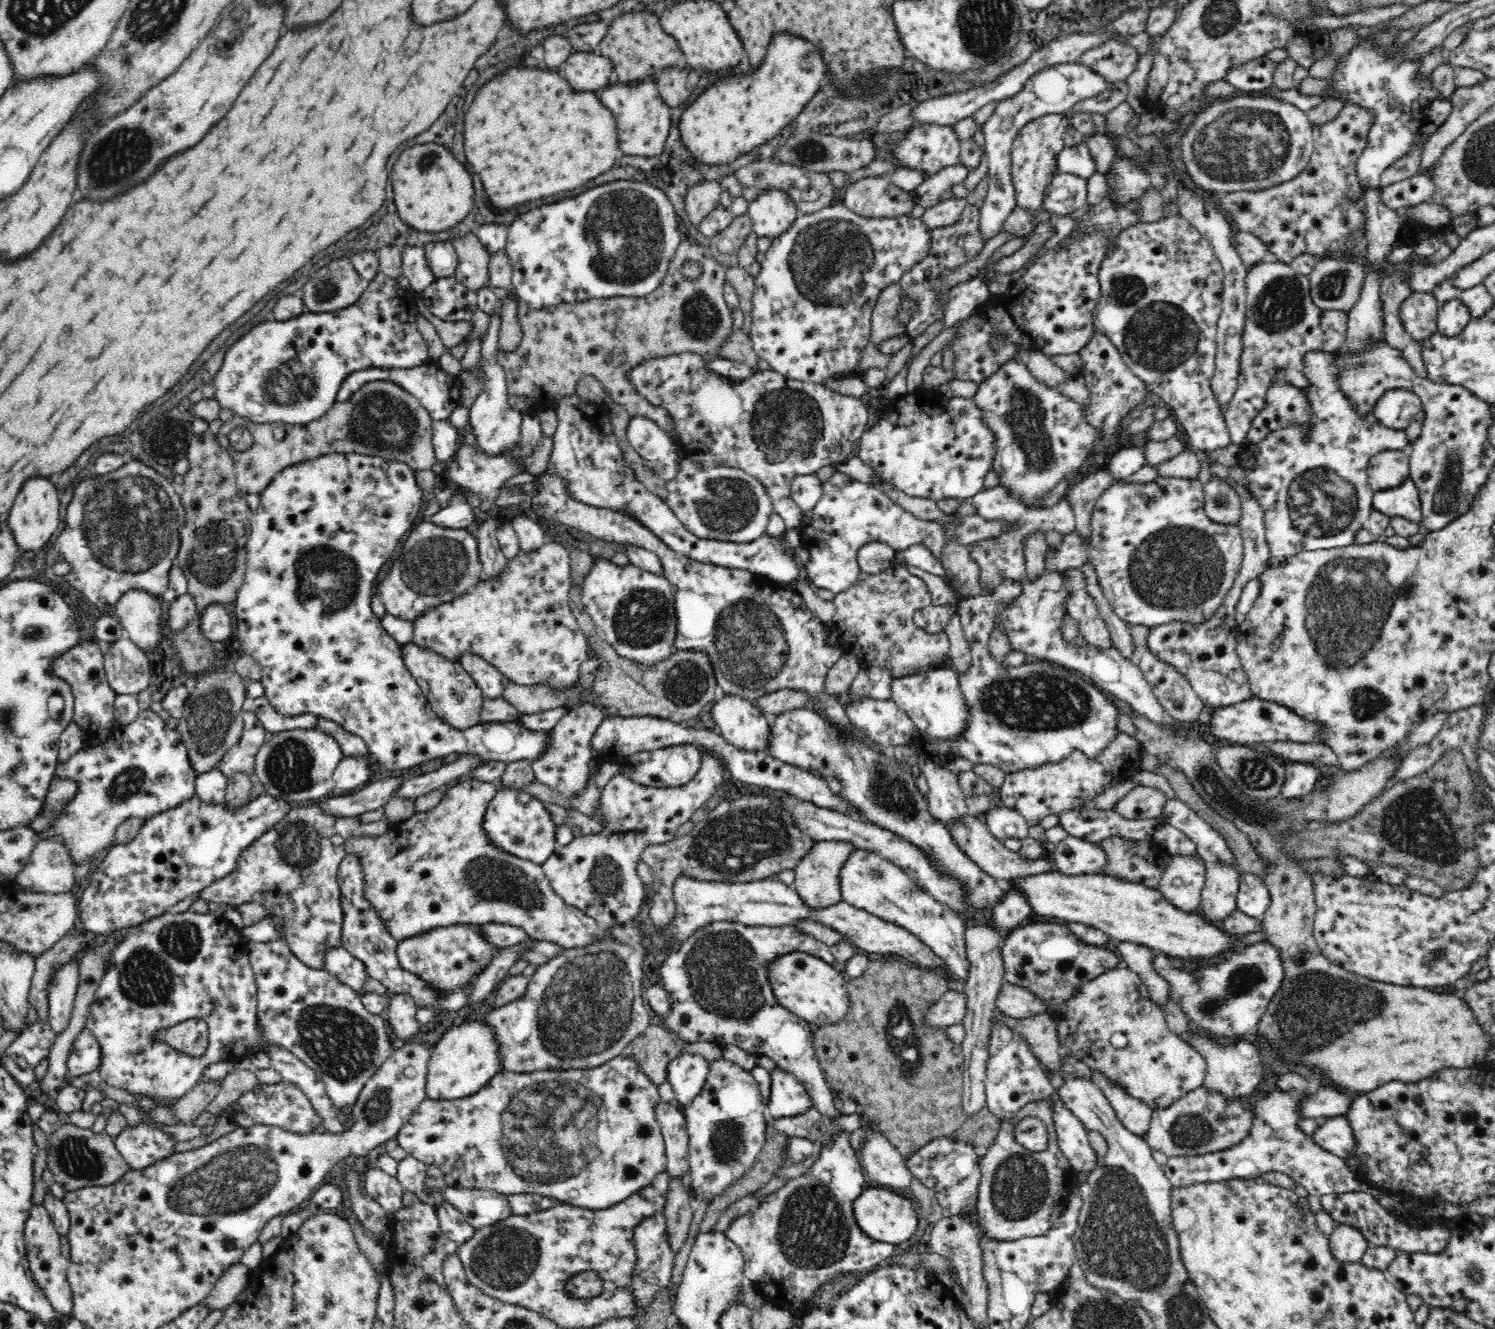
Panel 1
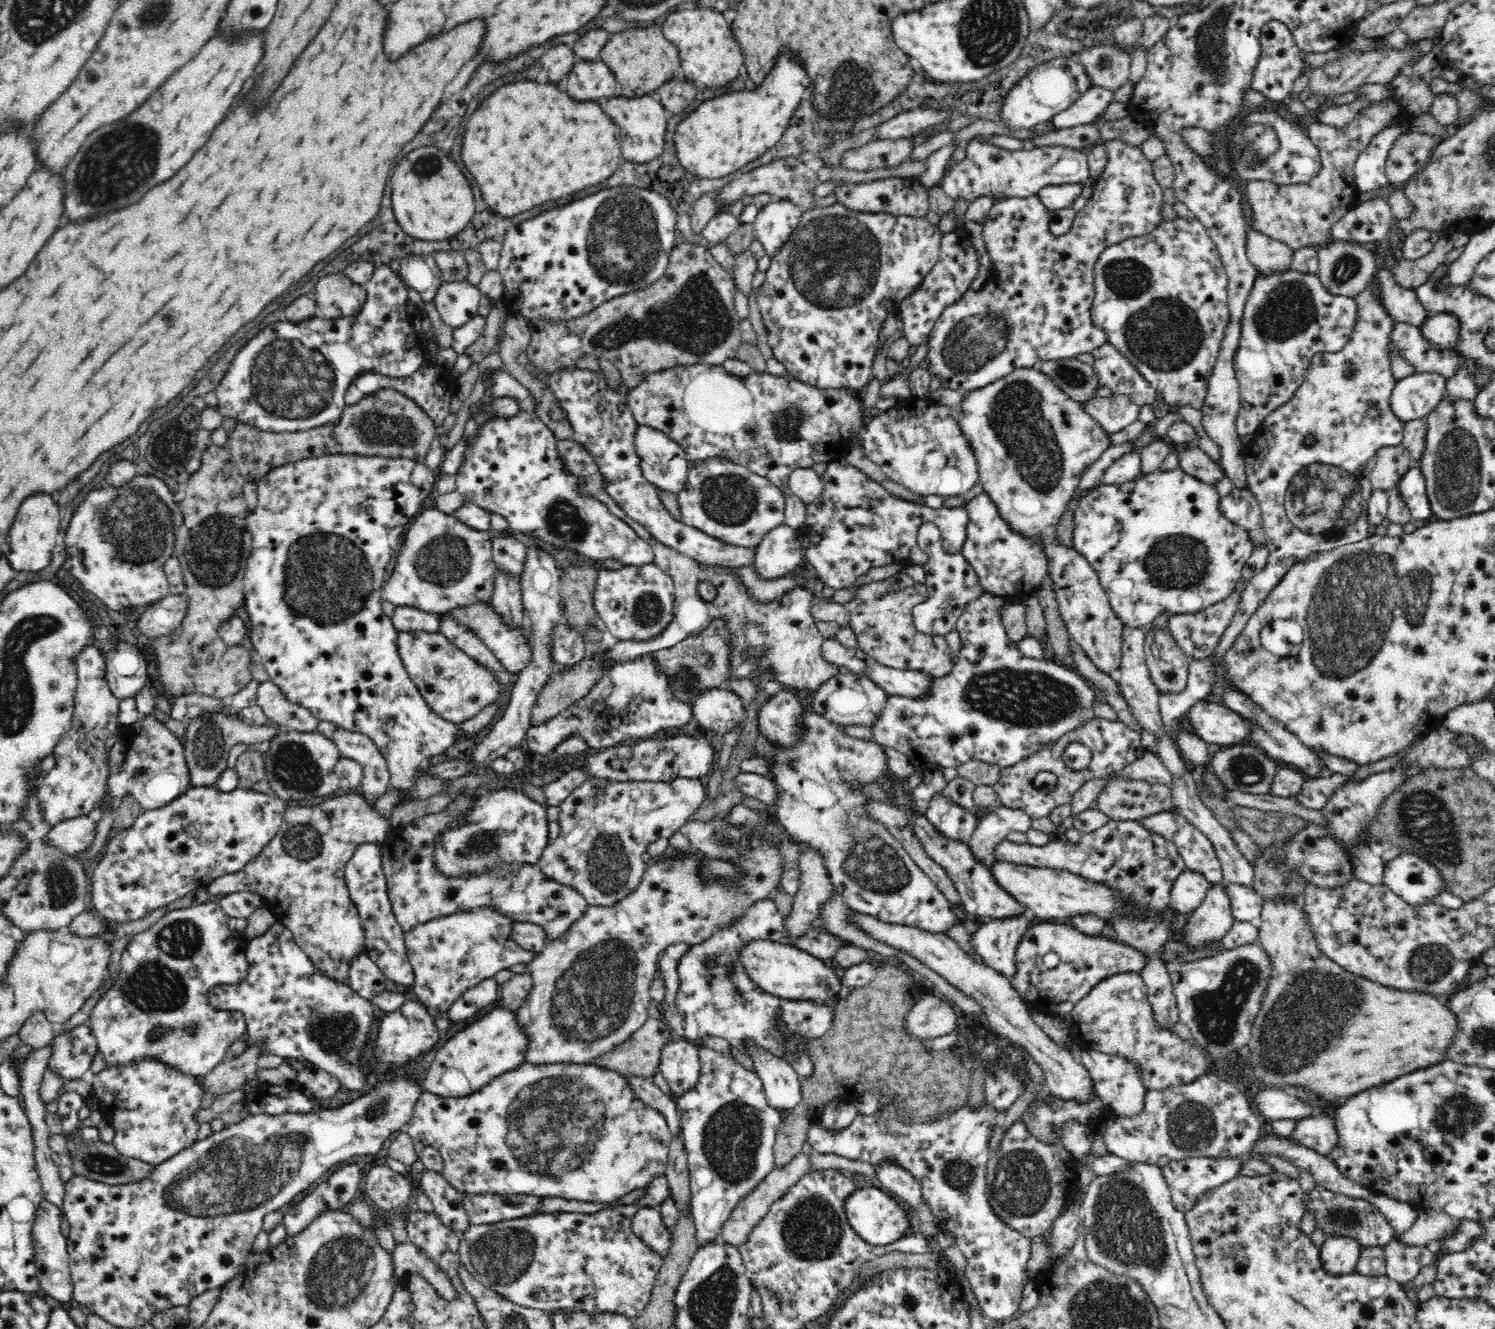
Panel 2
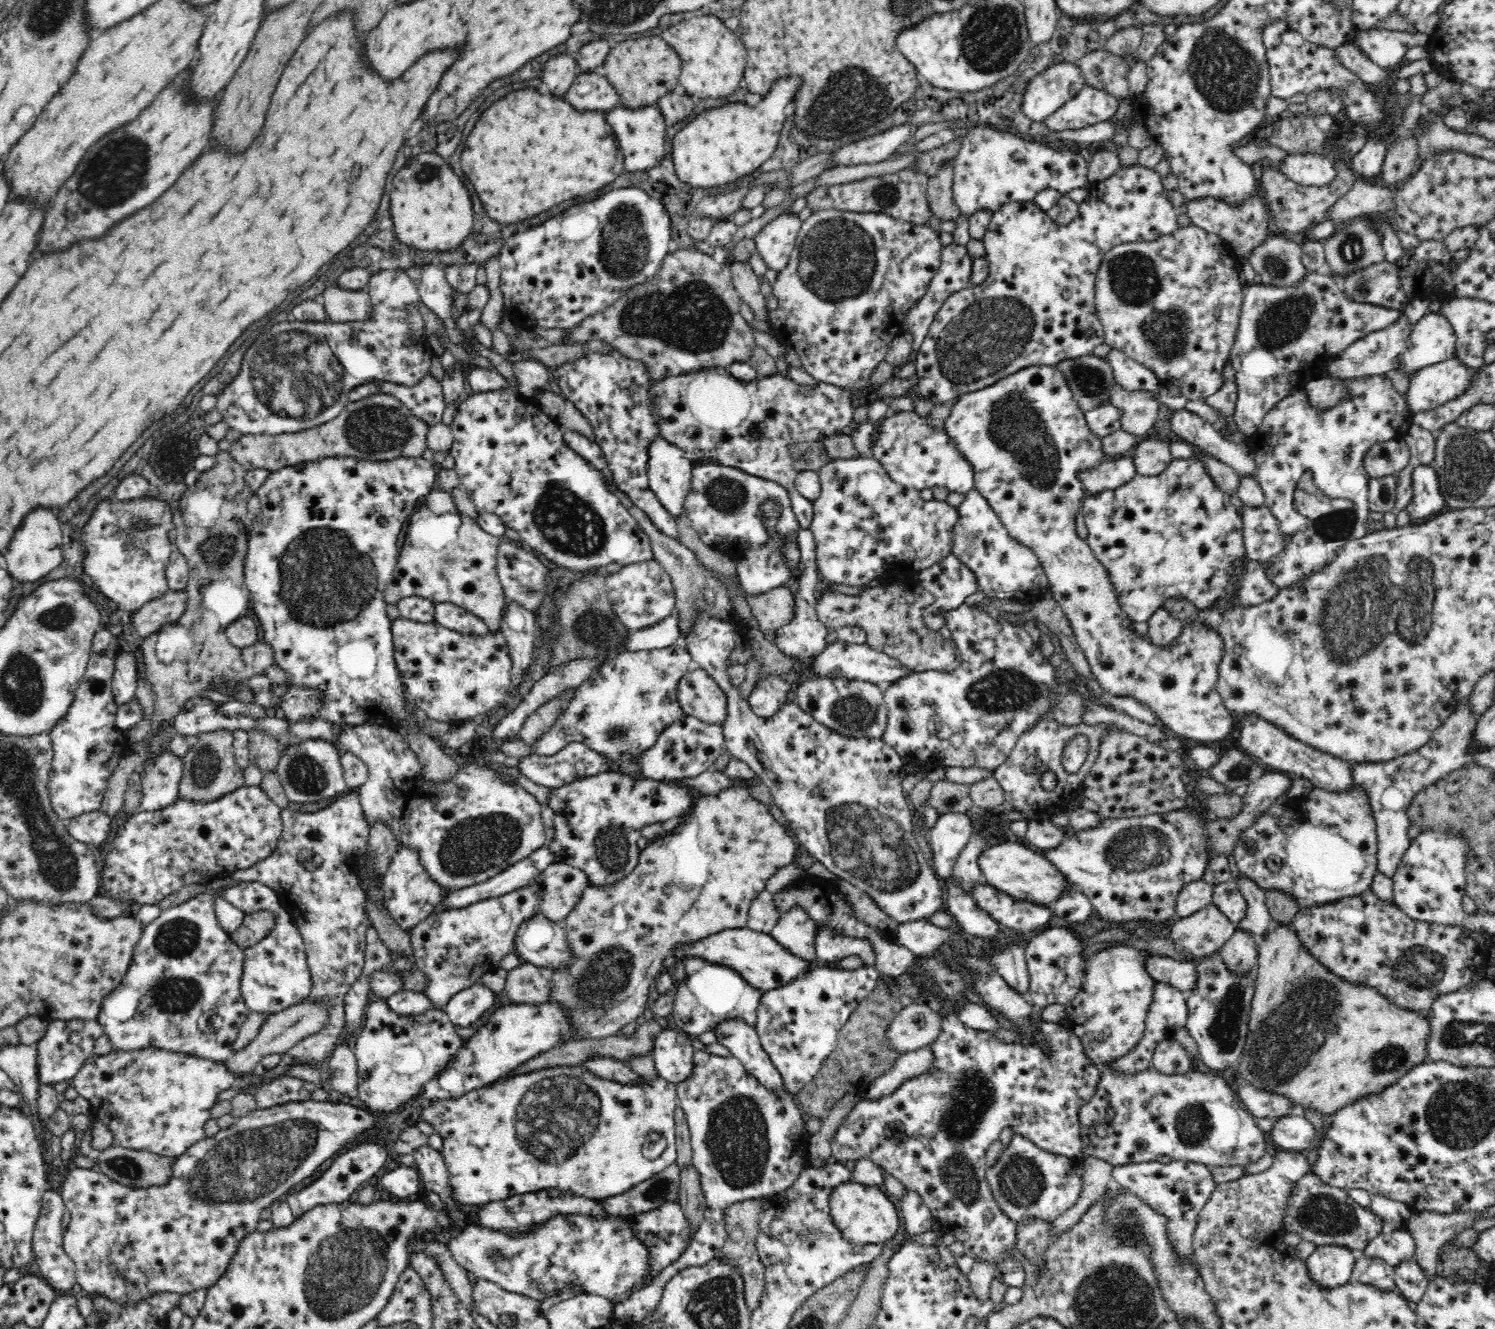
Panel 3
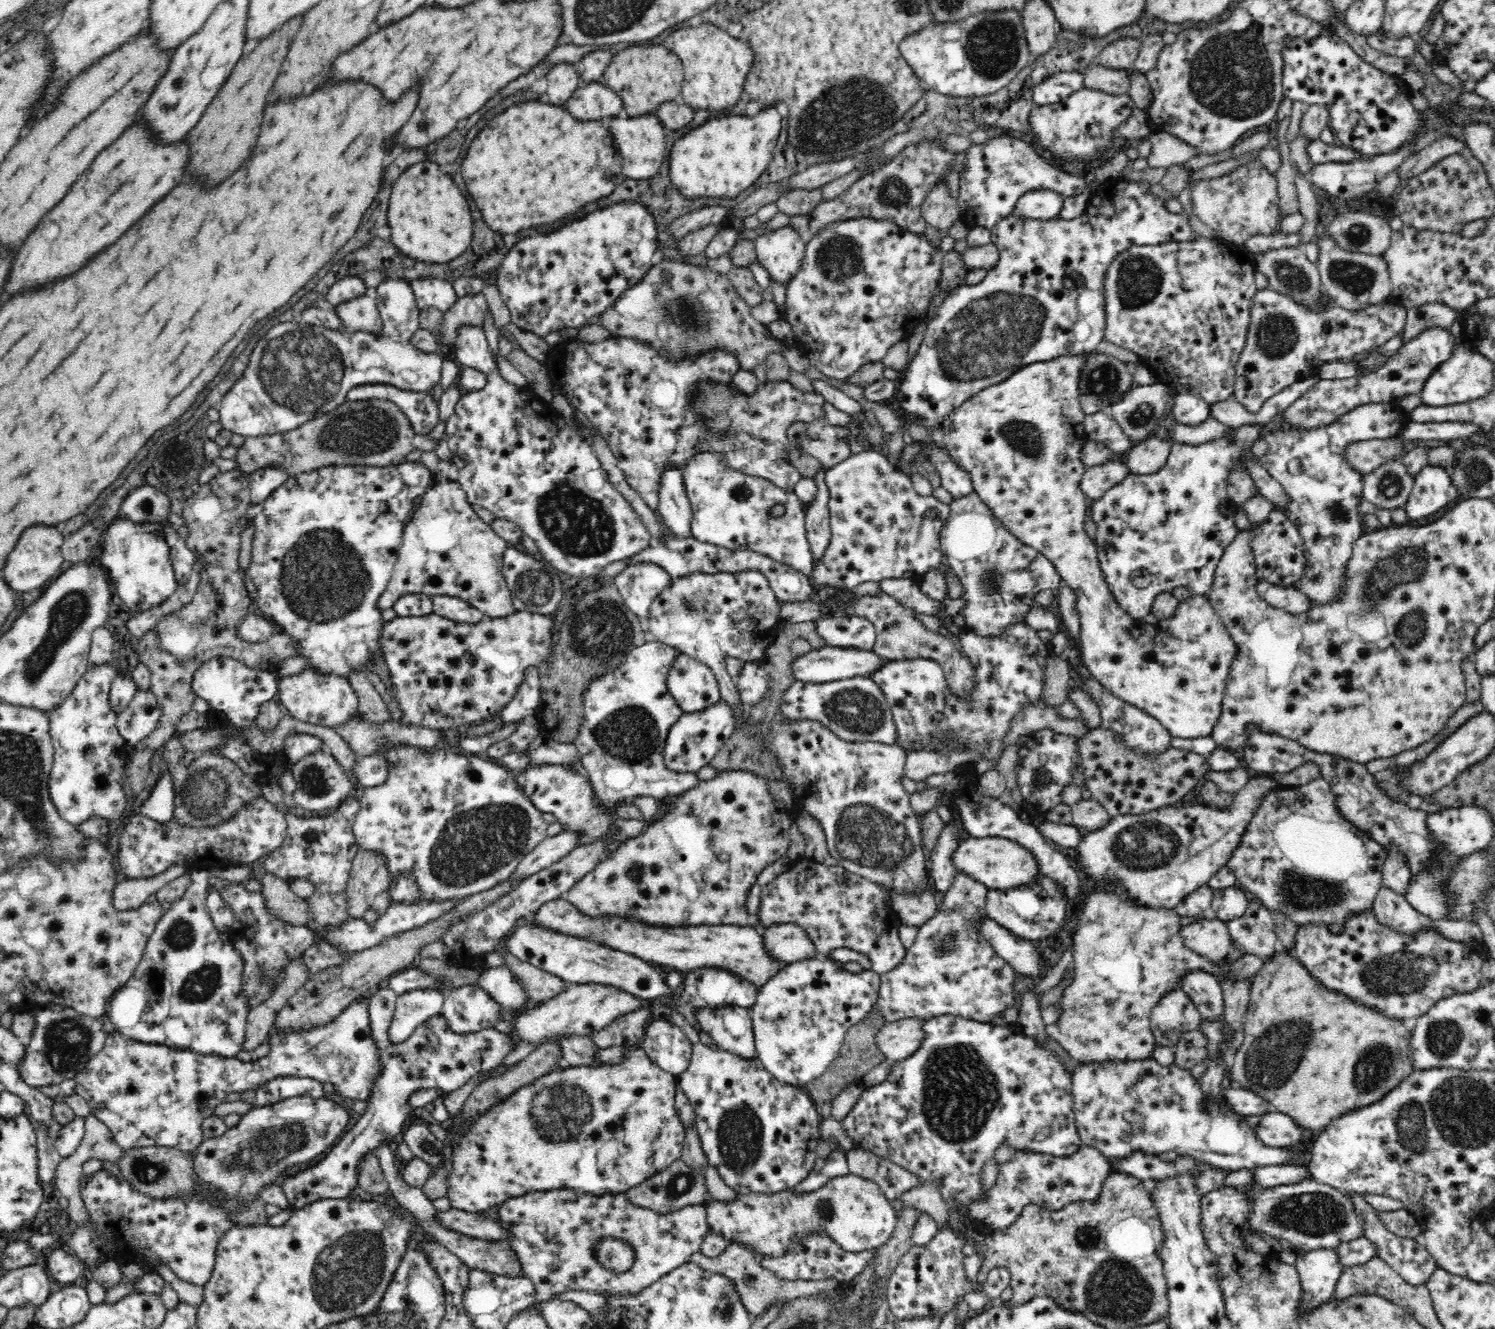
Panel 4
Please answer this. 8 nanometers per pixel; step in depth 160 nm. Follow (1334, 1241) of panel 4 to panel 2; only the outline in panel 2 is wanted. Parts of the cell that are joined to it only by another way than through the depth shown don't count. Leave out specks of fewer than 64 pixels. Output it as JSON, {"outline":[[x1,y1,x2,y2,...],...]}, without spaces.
{"outline":[[1316,1186,1309,1194,1307,1210,1316,1212,1317,1227,1331,1236,1351,1236,1362,1247,1386,1246,1397,1234,1384,1215,1370,1201,1336,1194,1326,1188]]}

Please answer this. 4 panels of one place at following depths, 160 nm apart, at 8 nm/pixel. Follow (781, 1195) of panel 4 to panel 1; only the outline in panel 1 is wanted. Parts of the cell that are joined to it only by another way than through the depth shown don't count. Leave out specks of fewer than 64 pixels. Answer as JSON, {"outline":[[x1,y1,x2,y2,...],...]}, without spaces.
{"outline":[[869,1187,853,1202,853,1211,858,1226,870,1238,878,1242,899,1246,902,1242,919,1234,923,1228,923,1220,916,1213,912,1201,904,1197,896,1190,884,1190,884,1188]]}

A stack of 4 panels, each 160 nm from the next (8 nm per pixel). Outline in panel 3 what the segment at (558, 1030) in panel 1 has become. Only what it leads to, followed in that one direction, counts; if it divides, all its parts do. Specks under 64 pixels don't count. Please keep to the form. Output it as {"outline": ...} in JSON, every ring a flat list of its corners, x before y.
{"outline":[[732,787,724,789,716,795,702,795,693,806,692,814,686,814,686,821,678,826,672,833,668,833,664,838,655,839,650,842,645,850,638,851,639,861,636,868,628,873,622,880,616,881,611,887,596,887,588,885,579,900,579,903,568,913,564,923,564,935,568,941,568,949,572,953,572,958,566,966,562,968,542,968,544,973,548,974,550,979,550,994,548,994,548,1003,556,1003,564,1015,568,1017,568,1032,562,1043,570,1040,602,1040,610,1036,618,1036,619,1030,622,1030,627,1024,638,1020,648,1010,648,988,657,978,656,974,662,970,664,960,673,954,676,947,680,945,691,945,707,936,712,936,724,929,744,928,747,926,749,917,749,908,752,901,766,889,766,881,778,872,781,868,790,865,794,856,800,851,798,844,788,833,788,830,780,825,768,807,764,803,750,796,750,791,746,787]]}

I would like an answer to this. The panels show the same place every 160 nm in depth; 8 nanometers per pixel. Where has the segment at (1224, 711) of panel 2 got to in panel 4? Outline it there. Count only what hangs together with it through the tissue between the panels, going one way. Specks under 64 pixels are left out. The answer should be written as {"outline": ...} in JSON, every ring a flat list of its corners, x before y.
{"outline":[[1086,355,1023,366,998,384,988,385,954,408,943,420,945,449,971,476,973,490,992,509,993,515,1026,546,1040,552,1056,568,1062,586,1074,591,1078,613,1080,654,1102,687,1127,704,1147,712,1172,736,1184,739,1209,737,1219,721,1226,679,1238,646,1228,635,1220,616,1207,598,1193,596,1178,605,1174,618,1162,626,1143,624,1120,606,1102,573,1097,548,1085,528,1092,502,1080,488,1085,464,1081,450,1089,440,1083,422,1078,378]]}

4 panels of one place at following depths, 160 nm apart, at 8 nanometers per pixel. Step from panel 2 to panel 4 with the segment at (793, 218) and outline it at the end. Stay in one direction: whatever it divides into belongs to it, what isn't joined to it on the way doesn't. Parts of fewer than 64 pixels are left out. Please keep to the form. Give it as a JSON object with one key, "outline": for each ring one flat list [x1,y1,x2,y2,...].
{"outline":[[792,227,760,235,754,240,757,260,768,269,771,279,786,283,798,270,806,242]]}

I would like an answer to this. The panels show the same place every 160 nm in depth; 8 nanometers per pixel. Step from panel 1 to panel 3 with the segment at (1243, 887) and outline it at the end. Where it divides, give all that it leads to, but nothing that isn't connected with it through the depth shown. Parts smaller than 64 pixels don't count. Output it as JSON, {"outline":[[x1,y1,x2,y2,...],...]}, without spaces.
{"outline":[[1234,878,1214,886,1213,903,1235,924,1246,916,1247,900]]}

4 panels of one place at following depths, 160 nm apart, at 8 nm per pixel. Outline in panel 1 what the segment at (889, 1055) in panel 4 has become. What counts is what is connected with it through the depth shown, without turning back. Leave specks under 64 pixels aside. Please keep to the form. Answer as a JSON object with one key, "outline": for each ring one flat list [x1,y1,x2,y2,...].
{"outline":[[950,989,927,1010,925,1020,930,1026,946,1028,962,1023,966,1011,967,996,965,992]]}

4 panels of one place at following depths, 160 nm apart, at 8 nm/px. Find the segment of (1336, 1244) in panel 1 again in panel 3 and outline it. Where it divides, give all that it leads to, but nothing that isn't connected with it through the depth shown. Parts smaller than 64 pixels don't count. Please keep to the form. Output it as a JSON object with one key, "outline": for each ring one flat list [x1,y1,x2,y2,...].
{"outline":[[1324,1245,1305,1260,1309,1275,1324,1288,1336,1288,1349,1282,1358,1253,1340,1245]]}

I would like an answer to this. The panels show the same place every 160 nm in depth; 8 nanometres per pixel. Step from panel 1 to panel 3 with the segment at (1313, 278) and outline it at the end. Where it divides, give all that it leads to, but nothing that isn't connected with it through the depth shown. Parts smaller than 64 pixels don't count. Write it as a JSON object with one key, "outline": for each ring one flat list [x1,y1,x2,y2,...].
{"outline":[[1364,218,1347,221,1340,231,1324,240,1322,246,1329,274,1338,278,1385,259,1378,231]]}

